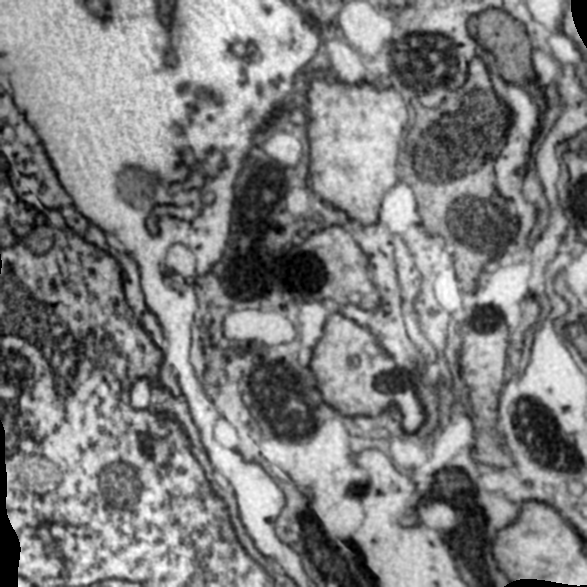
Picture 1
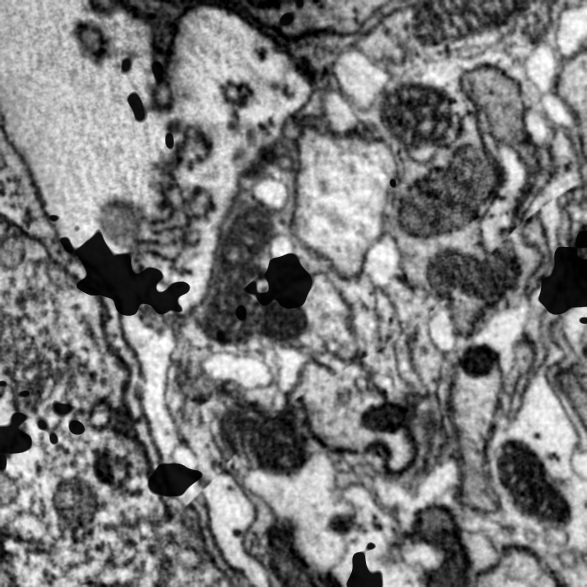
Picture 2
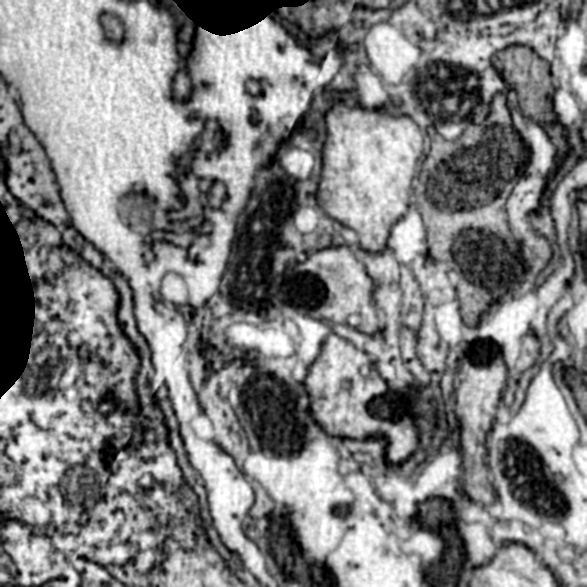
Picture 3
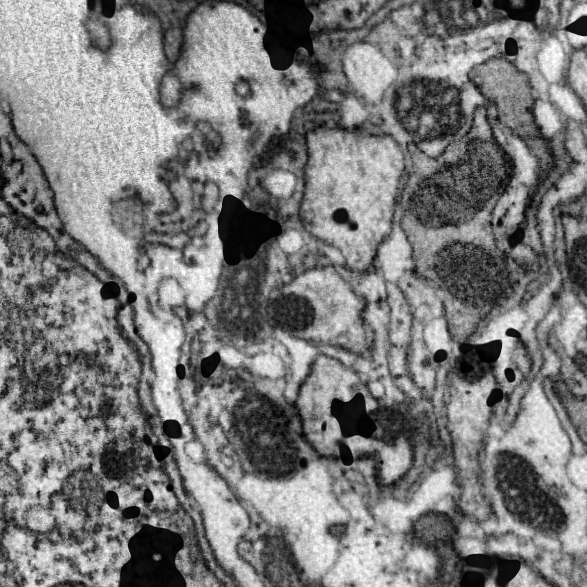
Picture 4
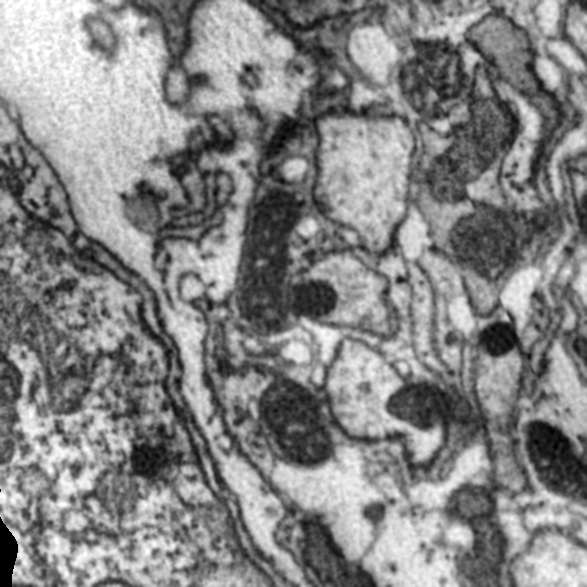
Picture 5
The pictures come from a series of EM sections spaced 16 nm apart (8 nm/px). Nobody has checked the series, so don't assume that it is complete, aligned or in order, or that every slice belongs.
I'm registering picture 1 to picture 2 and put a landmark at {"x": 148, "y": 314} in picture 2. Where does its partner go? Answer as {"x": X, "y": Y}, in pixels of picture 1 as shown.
{"x": 169, "y": 276}

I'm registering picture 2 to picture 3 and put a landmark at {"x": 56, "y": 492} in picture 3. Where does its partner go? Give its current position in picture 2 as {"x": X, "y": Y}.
{"x": 51, "y": 506}

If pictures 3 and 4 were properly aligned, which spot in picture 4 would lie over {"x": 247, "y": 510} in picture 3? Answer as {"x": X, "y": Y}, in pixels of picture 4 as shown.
{"x": 241, "y": 533}

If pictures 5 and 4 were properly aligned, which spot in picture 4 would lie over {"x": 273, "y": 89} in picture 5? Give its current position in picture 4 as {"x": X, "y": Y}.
{"x": 266, "y": 101}

